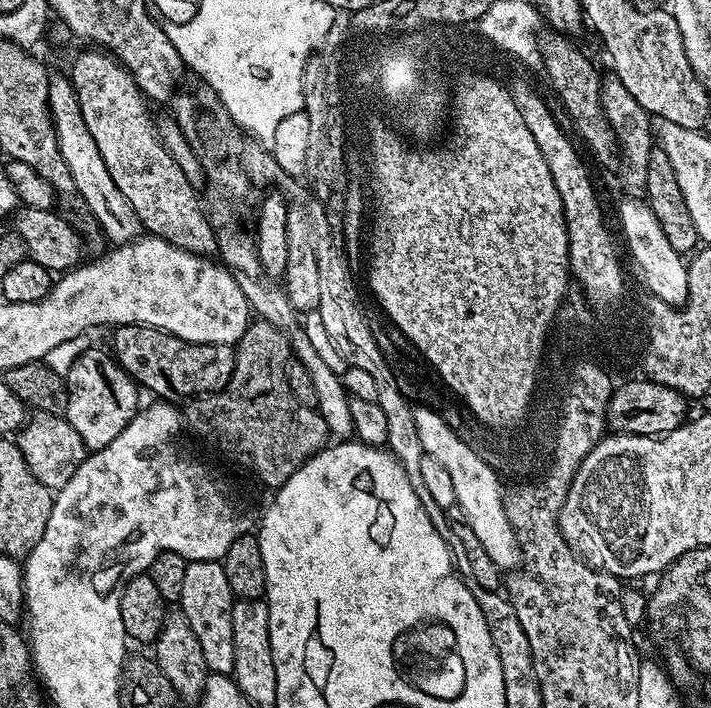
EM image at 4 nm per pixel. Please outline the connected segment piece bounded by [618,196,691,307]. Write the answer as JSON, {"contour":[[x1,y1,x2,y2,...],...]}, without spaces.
{"contour":[[634,196,626,198,628,199,622,201,618,208,618,216,628,252,638,266,639,275,647,279,660,300,676,307,683,307,691,295,691,273,687,261,667,241,666,234,663,233,662,226,659,225,658,218,650,210,647,201]]}

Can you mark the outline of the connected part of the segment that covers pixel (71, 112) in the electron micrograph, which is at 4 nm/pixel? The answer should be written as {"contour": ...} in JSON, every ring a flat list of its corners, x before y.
{"contour":[[71,79,48,81,48,109,52,115,52,125,58,138,58,146,62,150,62,158,66,166,70,166,70,178,74,178,74,186,84,200,87,211,100,223,101,233,113,241,113,245,130,244,141,235,140,219,134,214,134,206,122,198,122,190,114,186,114,178,110,178,110,170,106,170,106,162,102,162,102,154,98,154,98,142,86,130,86,122,82,122,82,114,78,106,76,92,72,88]]}

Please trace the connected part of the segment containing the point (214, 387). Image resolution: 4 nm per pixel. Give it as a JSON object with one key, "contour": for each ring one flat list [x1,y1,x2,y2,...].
{"contour":[[122,324,112,336,111,355,141,389,149,388,153,397,175,401,175,396,203,398,228,386,237,353,231,344,188,344,168,332,141,324]]}

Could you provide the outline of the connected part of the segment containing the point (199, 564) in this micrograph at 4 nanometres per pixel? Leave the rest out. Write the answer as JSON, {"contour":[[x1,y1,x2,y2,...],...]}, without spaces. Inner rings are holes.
{"contour":[[187,561,178,608,184,613,186,622,190,622,190,630,194,630,199,644,202,645,202,654,206,658,209,673,230,674,234,670,233,603,230,582,226,582,226,570,221,561]]}

